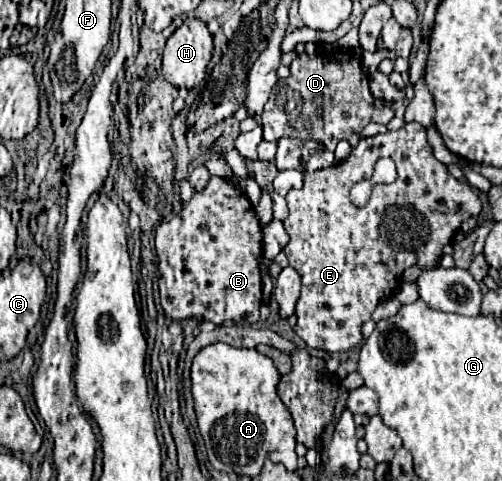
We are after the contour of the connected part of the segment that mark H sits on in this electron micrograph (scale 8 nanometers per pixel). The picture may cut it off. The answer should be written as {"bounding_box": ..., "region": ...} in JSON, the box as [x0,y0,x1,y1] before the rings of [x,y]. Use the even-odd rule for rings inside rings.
{"bounding_box":[162,17,212,89],"region":[[[196,17],[184,19],[184,23],[166,41],[164,57],[162,57],[164,79],[170,81],[174,87],[186,87],[186,89],[196,87],[204,79],[210,55],[212,55],[212,35],[206,23],[202,23]]]}

